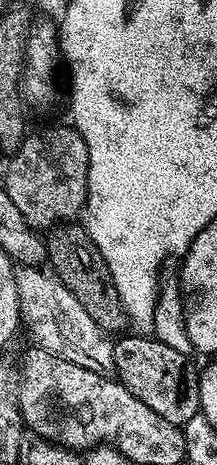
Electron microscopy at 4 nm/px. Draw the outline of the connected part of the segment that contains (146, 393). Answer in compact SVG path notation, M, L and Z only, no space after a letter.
M155 336L121 338L115 342L115 374L129 393L137 396L141 404L149 404L157 416L165 416L165 420L176 424L185 423L200 413L199 370L188 355L177 352L177 348L169 348L169 344Z

